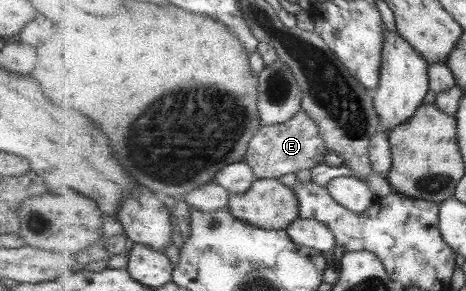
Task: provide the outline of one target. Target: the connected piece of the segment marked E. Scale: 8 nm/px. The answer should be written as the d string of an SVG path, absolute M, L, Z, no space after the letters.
M302 109L292 120L280 125L261 126L259 132L248 145L245 162L252 167L258 179L278 179L285 174L295 174L311 170L324 163L328 144L320 133L320 126Z

